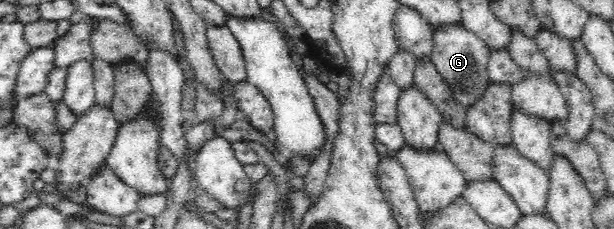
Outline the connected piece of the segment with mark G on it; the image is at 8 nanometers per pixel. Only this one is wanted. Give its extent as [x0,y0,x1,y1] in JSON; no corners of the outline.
[430,23,491,111]

